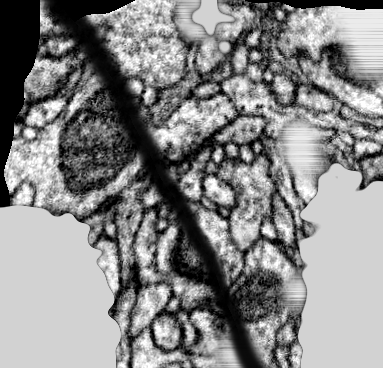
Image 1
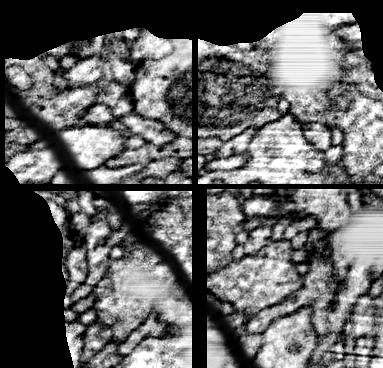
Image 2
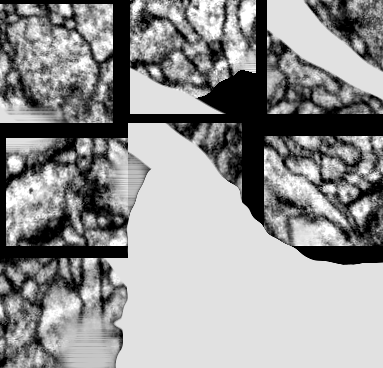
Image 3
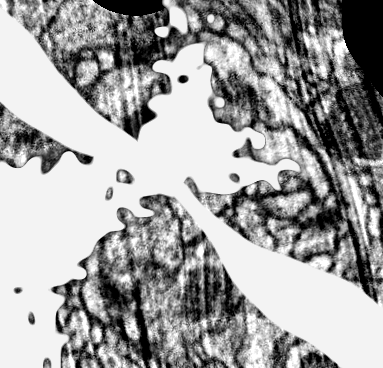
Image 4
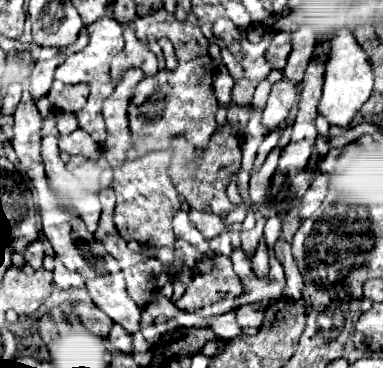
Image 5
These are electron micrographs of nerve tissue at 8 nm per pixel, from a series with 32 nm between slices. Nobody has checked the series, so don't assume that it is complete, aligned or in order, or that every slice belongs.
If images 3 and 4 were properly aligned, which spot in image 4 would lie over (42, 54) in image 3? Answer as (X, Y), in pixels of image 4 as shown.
(128, 236)

